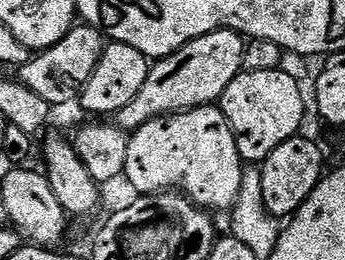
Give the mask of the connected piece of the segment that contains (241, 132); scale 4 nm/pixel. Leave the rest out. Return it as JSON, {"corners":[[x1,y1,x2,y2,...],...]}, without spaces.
{"corners":[[242,70,233,79,231,86,223,90,219,101,221,113,227,118,231,130,237,135,237,149,242,161,250,165,260,165,276,150,283,146,287,138,302,131,301,123,305,120,305,96,301,93,302,85,295,78,275,70]]}

